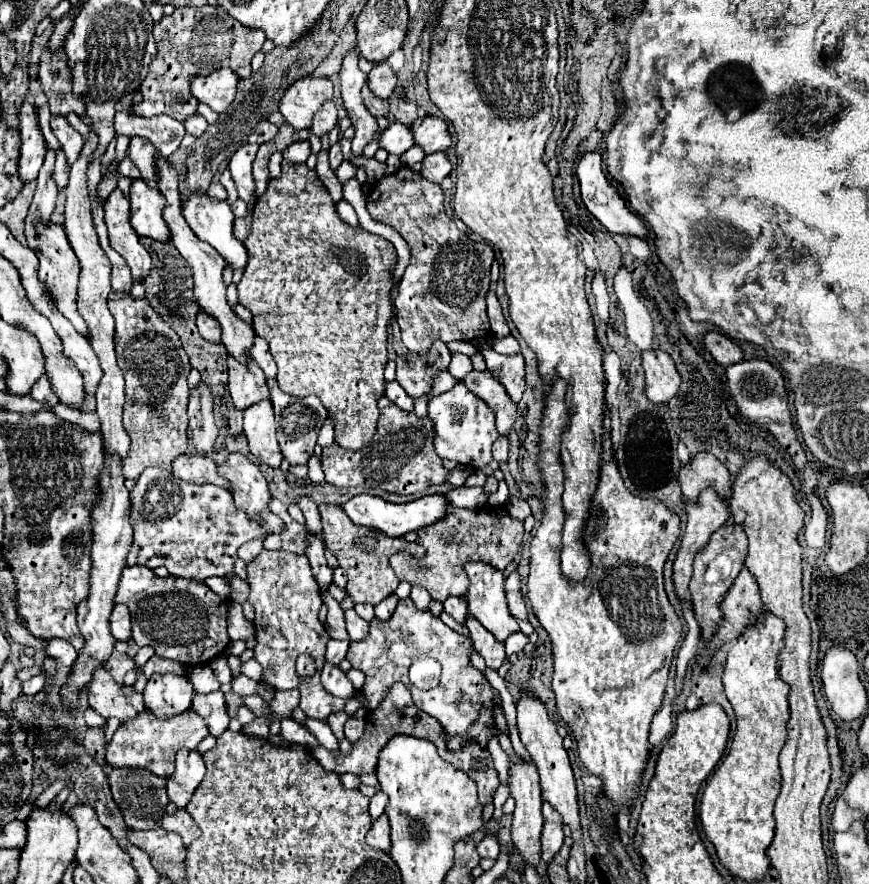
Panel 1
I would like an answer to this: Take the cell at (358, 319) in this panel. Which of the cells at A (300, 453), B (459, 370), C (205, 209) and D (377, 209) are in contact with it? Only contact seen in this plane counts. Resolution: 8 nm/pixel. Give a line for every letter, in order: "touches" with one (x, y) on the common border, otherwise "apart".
A: touches (303, 396)
B: apart
C: touches (246, 254)
D: touches (392, 305)

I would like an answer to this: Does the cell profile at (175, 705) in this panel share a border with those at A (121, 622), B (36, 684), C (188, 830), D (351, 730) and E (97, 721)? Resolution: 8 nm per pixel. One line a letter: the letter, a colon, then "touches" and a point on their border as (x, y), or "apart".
A: apart
B: apart
C: apart
D: apart
E: apart

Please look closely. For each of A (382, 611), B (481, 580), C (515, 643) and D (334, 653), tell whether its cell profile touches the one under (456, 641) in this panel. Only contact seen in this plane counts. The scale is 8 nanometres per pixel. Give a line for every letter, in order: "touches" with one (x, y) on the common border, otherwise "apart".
A: touches (391, 614)
B: apart
C: apart
D: touches (347, 650)

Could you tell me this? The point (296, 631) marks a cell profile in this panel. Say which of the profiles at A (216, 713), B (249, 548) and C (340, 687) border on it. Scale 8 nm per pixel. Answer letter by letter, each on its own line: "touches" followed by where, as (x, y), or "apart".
A: apart
B: touches (255, 556)
C: touches (325, 689)

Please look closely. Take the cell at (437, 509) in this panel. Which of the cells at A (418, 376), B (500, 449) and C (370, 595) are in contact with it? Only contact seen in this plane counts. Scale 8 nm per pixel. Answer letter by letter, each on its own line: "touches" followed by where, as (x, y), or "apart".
A: apart
B: apart
C: touches (366, 525)

